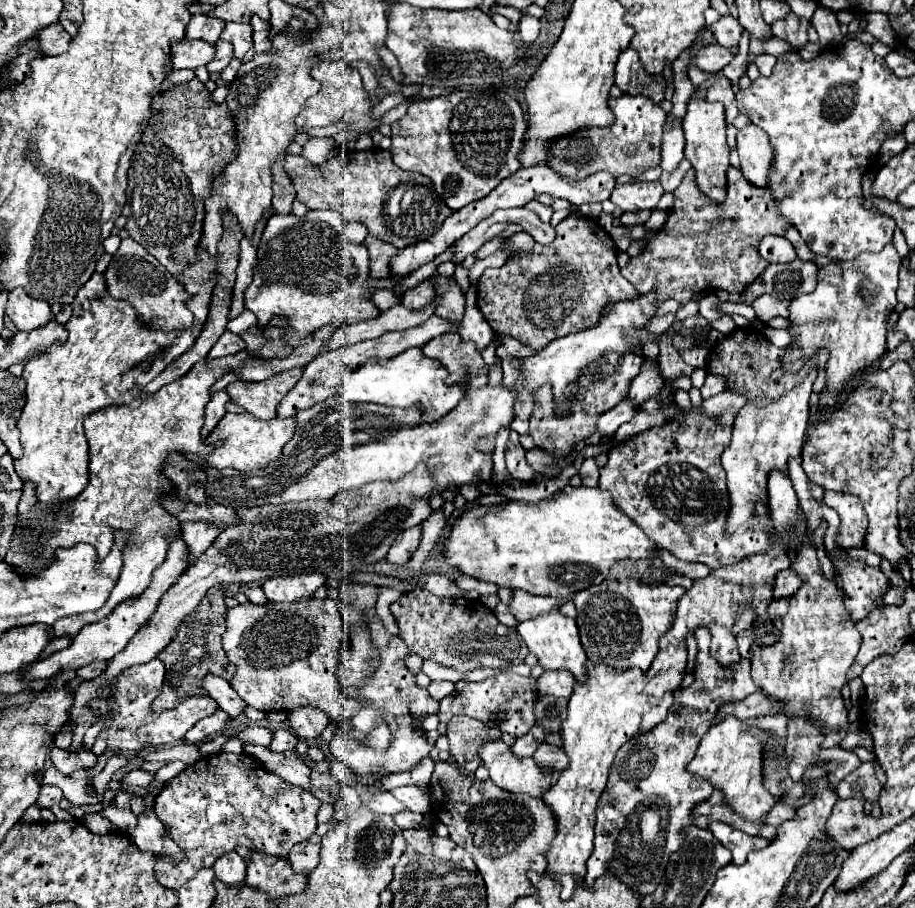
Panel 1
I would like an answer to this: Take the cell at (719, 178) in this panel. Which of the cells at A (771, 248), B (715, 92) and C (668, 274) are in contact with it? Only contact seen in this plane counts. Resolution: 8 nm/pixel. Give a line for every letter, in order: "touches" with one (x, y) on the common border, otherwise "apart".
A: apart
B: touches (723, 108)
C: touches (705, 194)

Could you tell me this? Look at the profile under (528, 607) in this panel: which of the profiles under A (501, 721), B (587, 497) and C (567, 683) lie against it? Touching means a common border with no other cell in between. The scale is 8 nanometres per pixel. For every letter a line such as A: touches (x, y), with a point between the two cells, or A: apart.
A: apart
B: touches (540, 594)
C: apart

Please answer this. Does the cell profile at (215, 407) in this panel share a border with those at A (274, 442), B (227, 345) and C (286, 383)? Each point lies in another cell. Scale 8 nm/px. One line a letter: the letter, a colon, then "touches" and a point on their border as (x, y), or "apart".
A: touches (215, 426)
B: apart
C: touches (227, 394)

